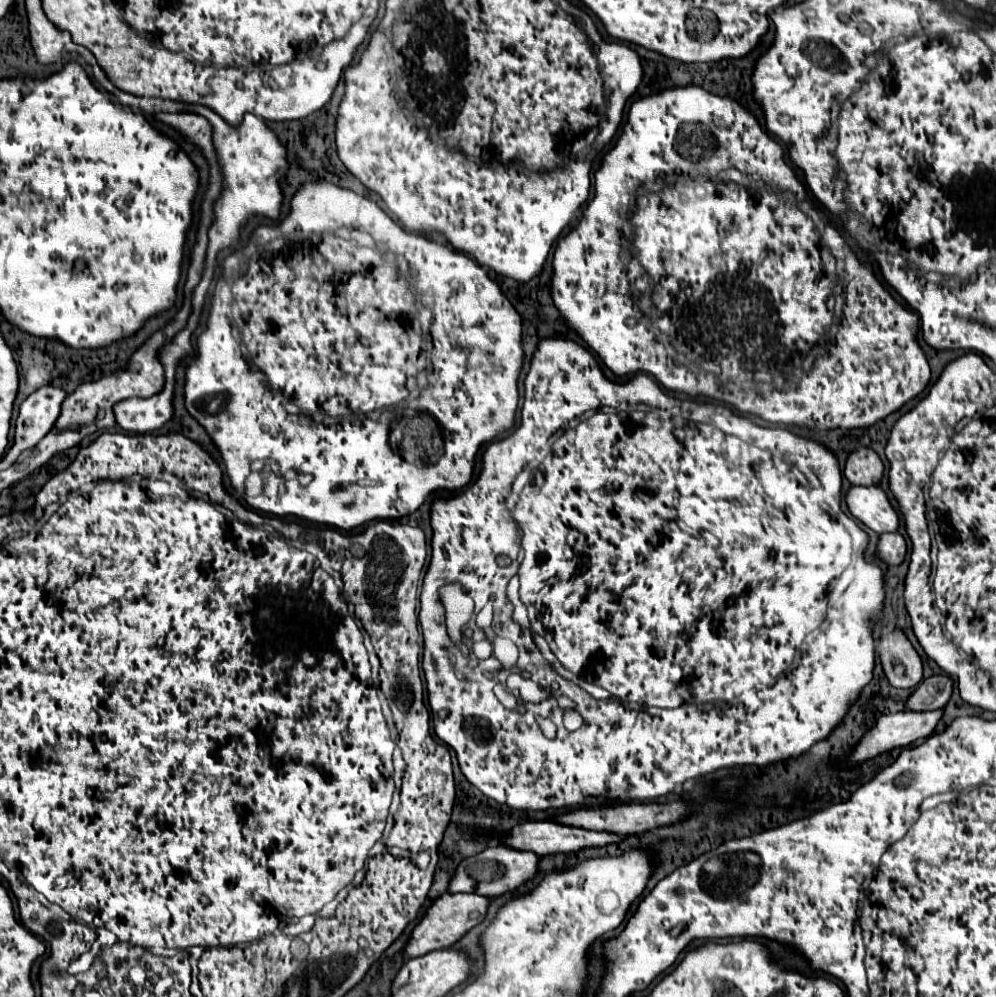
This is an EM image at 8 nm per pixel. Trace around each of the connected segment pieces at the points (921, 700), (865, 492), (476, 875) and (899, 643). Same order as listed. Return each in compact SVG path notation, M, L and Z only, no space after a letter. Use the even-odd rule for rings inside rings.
M931 675L929 679L921 681L921 685L909 697L907 709L913 709L913 711L941 709L951 699L951 691L953 691L951 677L947 677L947 675Z
M879 485L851 487L845 501L851 517L869 529L877 533L891 533L899 529L899 515Z
M505 845L485 849L483 853L477 853L473 857L467 857L457 867L457 873L449 885L449 893L479 893L479 895L503 895L509 891L515 891L523 883L537 877L541 857L533 851L519 851Z
M895 629L891 633L883 633L877 649L885 675L893 687L913 689L919 685L923 679L921 657L903 631Z

